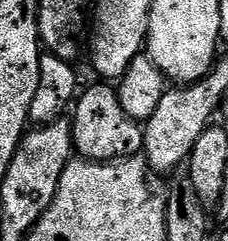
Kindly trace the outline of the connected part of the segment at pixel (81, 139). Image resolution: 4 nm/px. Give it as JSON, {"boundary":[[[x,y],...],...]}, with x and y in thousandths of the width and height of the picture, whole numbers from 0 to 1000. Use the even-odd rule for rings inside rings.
{"boundary":[[[421,340],[360,378],[316,436],[320,610],[360,664],[491,672],[596,651],[636,622],[636,535],[531,448],[509,361],[478,340]]]}

